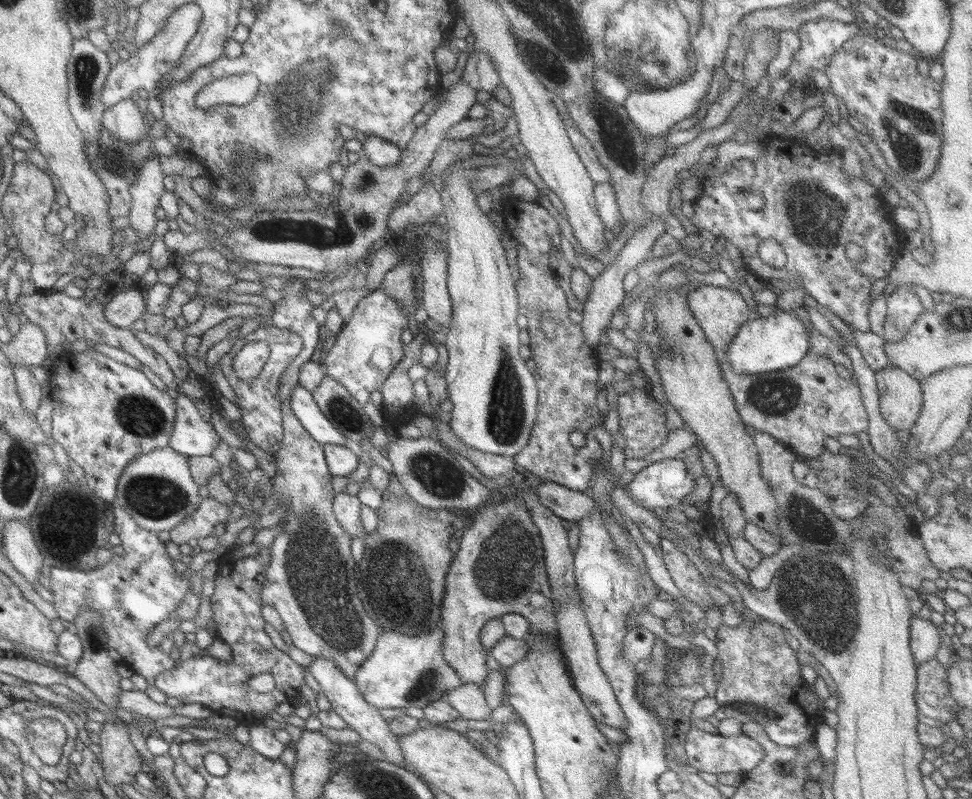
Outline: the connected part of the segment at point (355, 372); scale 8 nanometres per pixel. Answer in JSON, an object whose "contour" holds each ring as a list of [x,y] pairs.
{"contour":[[[377,289],[357,301],[351,316],[336,334],[333,346],[323,358],[324,376],[329,376],[347,390],[359,404],[368,402],[371,392],[379,391],[391,369],[402,358],[401,331],[407,328],[406,311]]]}

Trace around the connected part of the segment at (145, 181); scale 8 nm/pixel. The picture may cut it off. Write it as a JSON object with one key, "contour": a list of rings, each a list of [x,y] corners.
{"contour":[[[154,153],[141,162],[129,187],[131,205],[126,216],[128,228],[135,233],[137,242],[148,238],[156,223],[154,211],[164,191],[163,177],[159,158]]]}

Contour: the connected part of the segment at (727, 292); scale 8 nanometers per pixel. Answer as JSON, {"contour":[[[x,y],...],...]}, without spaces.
{"contour":[[[703,285],[689,291],[685,295],[685,304],[695,322],[699,324],[701,333],[713,351],[727,351],[737,329],[753,316],[752,305],[748,296],[739,294],[729,288],[715,288],[715,286]]]}

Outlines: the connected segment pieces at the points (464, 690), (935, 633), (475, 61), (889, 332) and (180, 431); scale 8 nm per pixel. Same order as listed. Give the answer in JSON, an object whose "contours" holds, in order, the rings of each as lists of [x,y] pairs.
{"contours":[[[[460,684],[454,690],[447,692],[442,697],[447,704],[450,705],[450,708],[455,710],[458,713],[458,717],[465,719],[467,721],[486,721],[489,719],[490,707],[486,704],[482,694],[482,688],[476,686],[475,684]]],[[[911,616],[909,622],[908,643],[916,664],[921,664],[929,658],[934,658],[937,648],[944,641],[943,631],[931,621]]],[[[471,51],[466,59],[461,79],[469,85],[473,91],[485,90],[491,93],[493,88],[499,84],[499,77],[491,59],[481,51]]],[[[897,286],[891,294],[885,296],[886,314],[882,324],[884,342],[900,340],[907,328],[915,323],[917,315],[921,315],[923,307],[910,286]]],[[[177,395],[175,402],[175,419],[167,446],[187,457],[211,456],[211,451],[221,439],[211,424],[201,418],[190,397]]]]}

